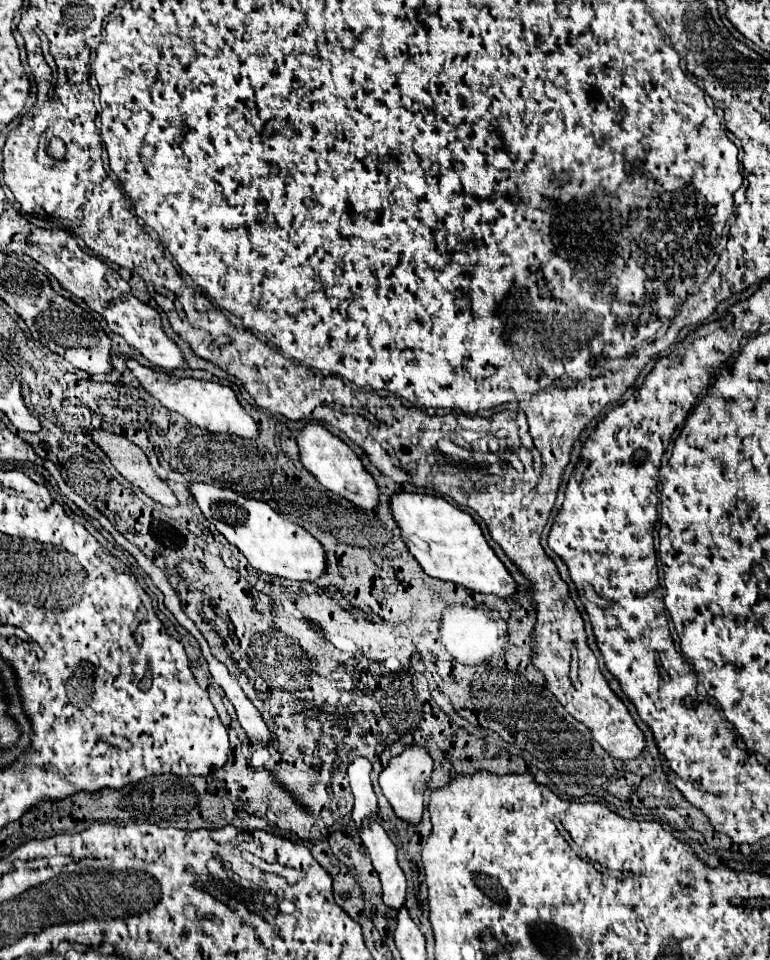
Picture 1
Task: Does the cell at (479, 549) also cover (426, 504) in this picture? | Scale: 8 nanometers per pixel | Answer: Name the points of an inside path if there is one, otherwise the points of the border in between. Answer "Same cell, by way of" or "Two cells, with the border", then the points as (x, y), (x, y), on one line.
Same cell, by way of (472, 540), (445, 535)

